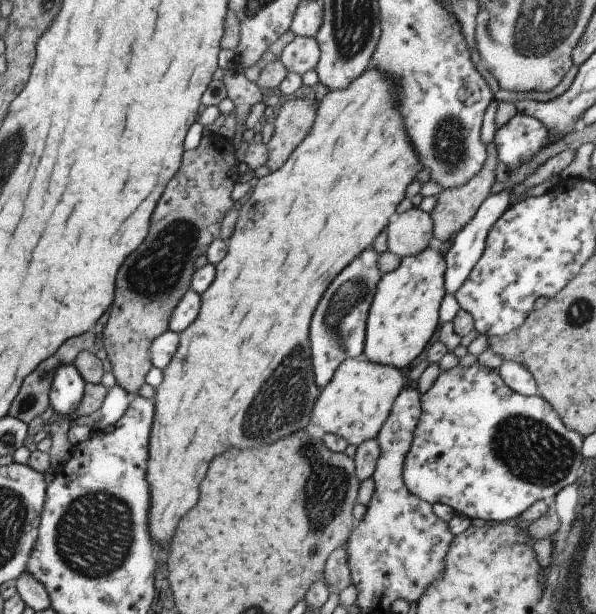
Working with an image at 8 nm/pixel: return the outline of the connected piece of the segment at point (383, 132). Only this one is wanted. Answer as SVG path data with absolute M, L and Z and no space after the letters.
M367 67L361 77L357 76L344 90L331 90L327 95L317 102L314 122L309 133L303 138L303 143L291 151L289 159L281 165L279 169L267 174L260 179L255 178L253 191L249 199L242 204L238 211L235 229L229 237L227 243L227 253L225 257L215 265L215 279L211 285L205 289L201 295L201 309L197 319L179 333L179 347L169 361L169 365L161 370L162 381L154 389L152 402L155 403L155 415L153 415L153 425L149 433L149 459L147 459L147 483L149 483L149 537L153 543L159 547L169 545L169 539L179 523L179 519L197 503L197 485L201 483L207 463L215 457L225 453L229 447L235 449L253 449L261 447L265 443L273 443L281 437L287 437L295 433L297 429L303 429L310 422L310 413L314 406L320 389L314 380L312 361L309 359L309 341L307 341L307 331L309 331L309 321L311 313L321 299L323 291L327 285L333 281L333 277L353 259L361 249L367 245L371 246L371 241L385 229L388 221L395 216L395 207L404 198L405 187L413 180L417 171L421 170L421 164L417 159L416 153L405 137L405 131L401 127L401 117L395 109L395 101L391 97L391 87L387 81L377 75L376 68Z

